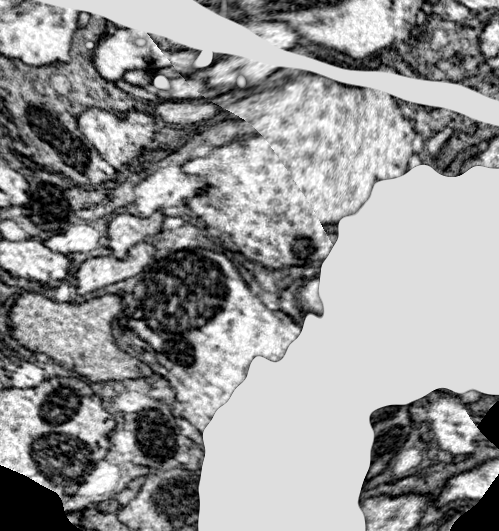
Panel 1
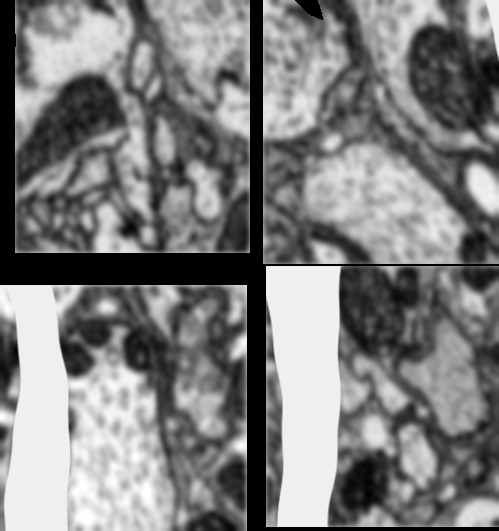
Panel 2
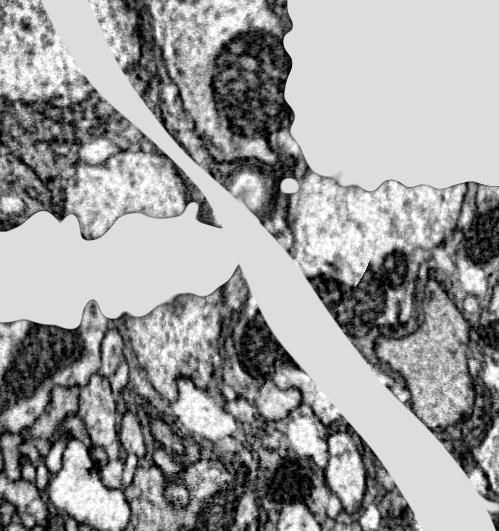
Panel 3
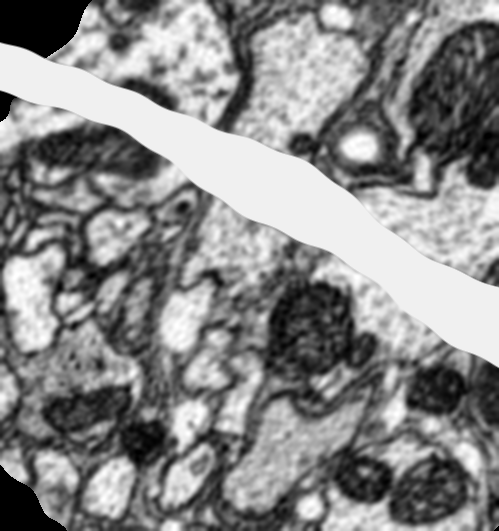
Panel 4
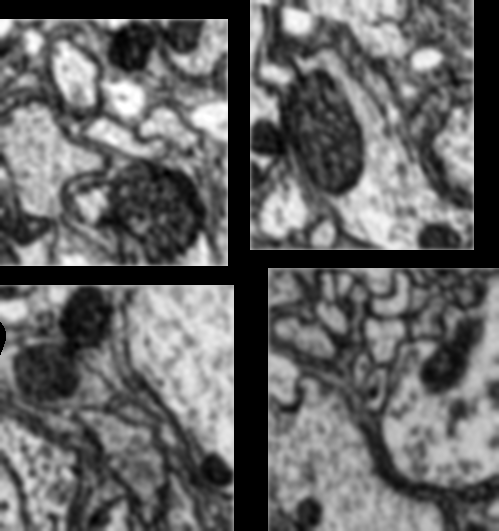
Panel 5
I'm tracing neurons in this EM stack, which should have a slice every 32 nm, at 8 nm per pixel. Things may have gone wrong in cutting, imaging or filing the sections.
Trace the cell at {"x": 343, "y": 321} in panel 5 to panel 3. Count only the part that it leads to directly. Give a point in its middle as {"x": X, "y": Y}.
{"x": 131, "y": 438}

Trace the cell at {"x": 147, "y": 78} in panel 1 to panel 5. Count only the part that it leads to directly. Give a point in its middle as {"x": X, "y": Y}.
{"x": 343, "y": 279}

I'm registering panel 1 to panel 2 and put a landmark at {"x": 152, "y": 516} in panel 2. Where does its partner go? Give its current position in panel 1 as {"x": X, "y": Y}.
{"x": 203, "y": 402}

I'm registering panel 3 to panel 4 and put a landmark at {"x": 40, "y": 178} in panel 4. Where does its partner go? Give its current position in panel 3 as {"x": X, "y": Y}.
{"x": 28, "y": 413}

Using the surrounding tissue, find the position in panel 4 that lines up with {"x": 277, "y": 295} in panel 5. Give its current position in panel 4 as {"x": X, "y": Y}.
{"x": 105, "y": 356}

